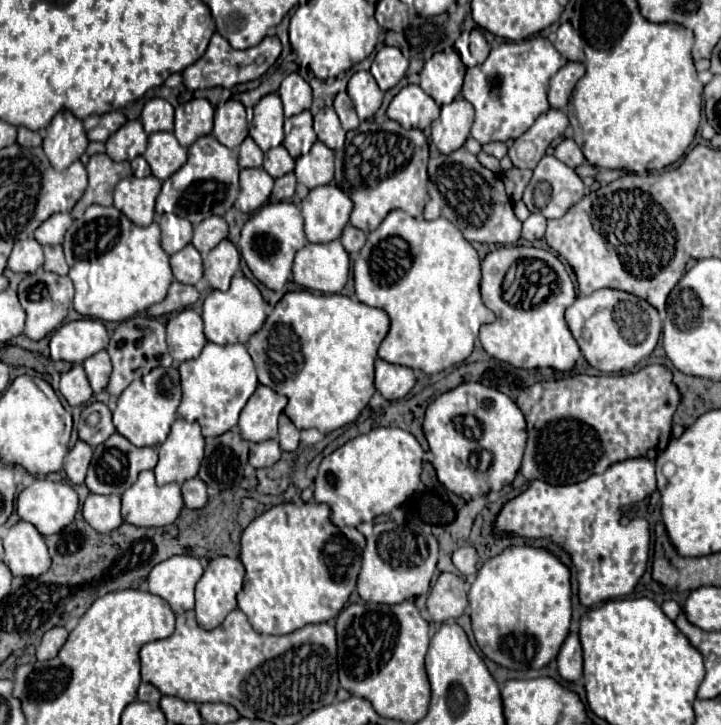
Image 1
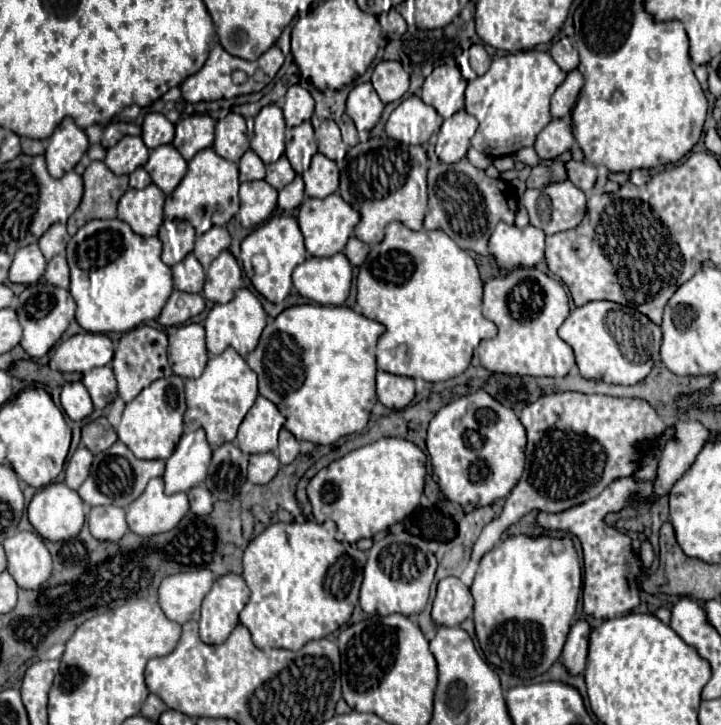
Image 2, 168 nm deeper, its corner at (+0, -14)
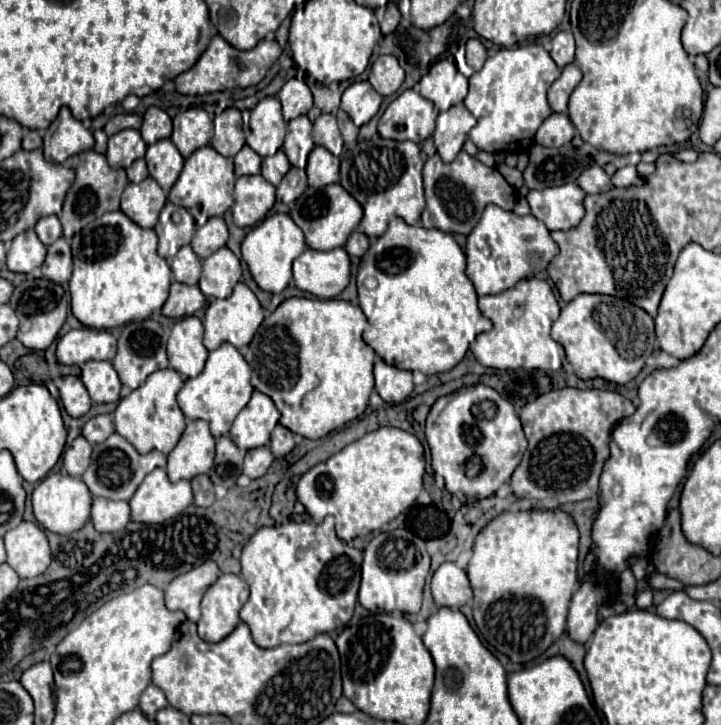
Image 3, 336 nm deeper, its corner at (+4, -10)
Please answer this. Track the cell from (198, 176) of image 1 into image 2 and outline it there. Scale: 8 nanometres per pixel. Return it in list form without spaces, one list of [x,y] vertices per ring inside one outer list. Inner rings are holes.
[[[211,147],[199,151],[191,161],[187,175],[177,185],[177,189],[165,199],[165,217],[181,219],[193,225],[195,233],[201,235],[213,225],[225,225],[239,211],[239,171],[235,163],[221,159]]]

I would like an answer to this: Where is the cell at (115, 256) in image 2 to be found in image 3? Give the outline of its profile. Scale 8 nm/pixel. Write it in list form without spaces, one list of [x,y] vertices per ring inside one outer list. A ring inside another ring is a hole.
[[[111,211],[83,227],[73,239],[73,277],[69,281],[73,315],[93,329],[121,327],[161,311],[169,297],[171,269],[157,255],[157,235],[133,223],[123,211]]]

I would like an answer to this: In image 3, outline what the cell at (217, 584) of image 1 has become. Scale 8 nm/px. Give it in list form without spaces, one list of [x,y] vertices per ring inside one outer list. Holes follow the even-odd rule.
[[[221,575],[201,601],[199,635],[207,643],[225,639],[239,623],[239,609],[249,599],[249,585],[239,575]]]

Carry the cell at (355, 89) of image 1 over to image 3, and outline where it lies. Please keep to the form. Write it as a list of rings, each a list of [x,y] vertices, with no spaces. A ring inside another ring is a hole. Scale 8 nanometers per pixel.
[[[367,81],[351,83],[341,97],[341,109],[347,111],[347,115],[357,127],[365,125],[371,117],[375,117],[379,107],[381,95]]]

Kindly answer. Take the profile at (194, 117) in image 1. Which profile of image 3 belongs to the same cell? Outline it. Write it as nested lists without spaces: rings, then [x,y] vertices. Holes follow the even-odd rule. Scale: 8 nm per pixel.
[[[187,109],[173,119],[171,141],[187,159],[199,147],[205,147],[213,137],[213,121],[203,109]]]

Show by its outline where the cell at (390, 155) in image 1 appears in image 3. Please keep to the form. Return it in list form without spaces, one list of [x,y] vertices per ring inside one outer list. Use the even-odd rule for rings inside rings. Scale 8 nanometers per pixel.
[[[361,127],[361,135],[357,139],[357,145],[353,151],[349,151],[343,159],[341,159],[341,185],[361,203],[363,207],[363,219],[359,223],[359,231],[369,235],[369,237],[381,237],[387,229],[387,223],[391,217],[401,217],[405,223],[409,225],[417,225],[419,217],[425,209],[425,197],[423,197],[423,161],[419,157],[419,145],[413,141],[391,141],[391,139],[383,139],[375,129],[365,131],[365,127]]]

